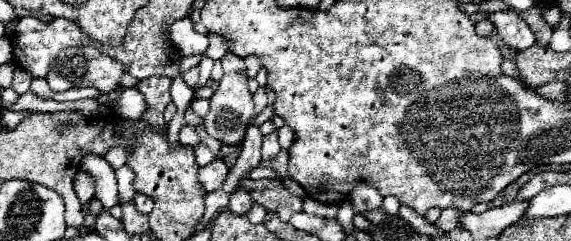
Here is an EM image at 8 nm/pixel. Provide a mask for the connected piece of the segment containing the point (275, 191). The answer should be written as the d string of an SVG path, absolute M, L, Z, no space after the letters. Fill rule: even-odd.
M239 180L239 188L249 190L255 204L263 206L267 212L275 212L283 222L291 218L293 212L299 212L303 206L303 200L293 196L281 180Z

